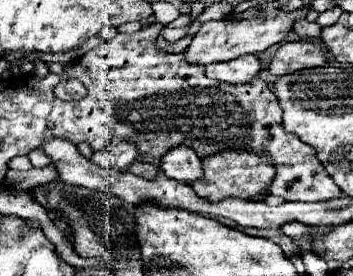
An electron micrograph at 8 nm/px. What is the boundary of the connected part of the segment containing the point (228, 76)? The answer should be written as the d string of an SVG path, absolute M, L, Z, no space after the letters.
M244 54L240 58L234 58L230 62L210 64L204 68L204 74L208 78L216 78L220 82L228 84L246 84L248 80L254 80L260 76L260 60L254 54Z

